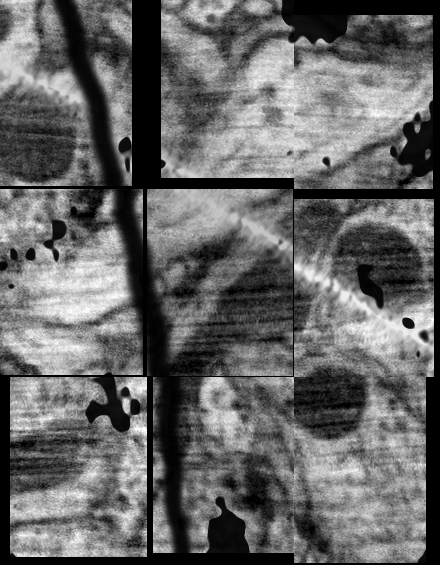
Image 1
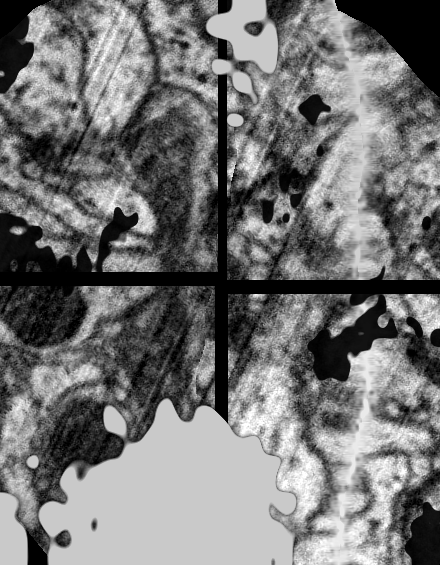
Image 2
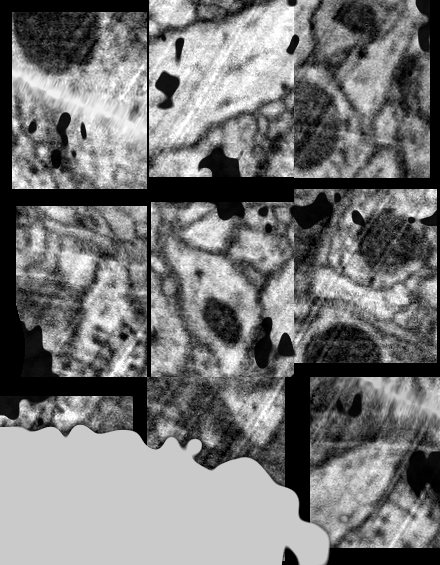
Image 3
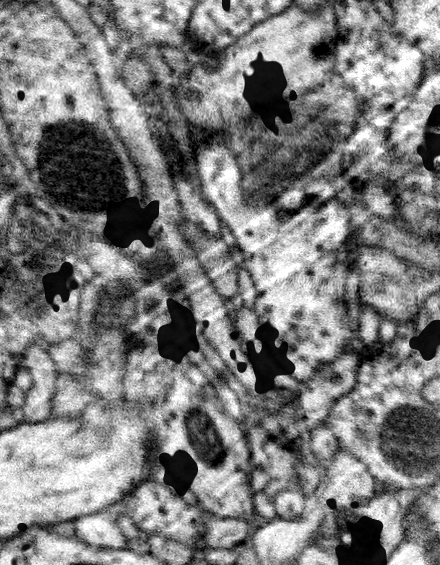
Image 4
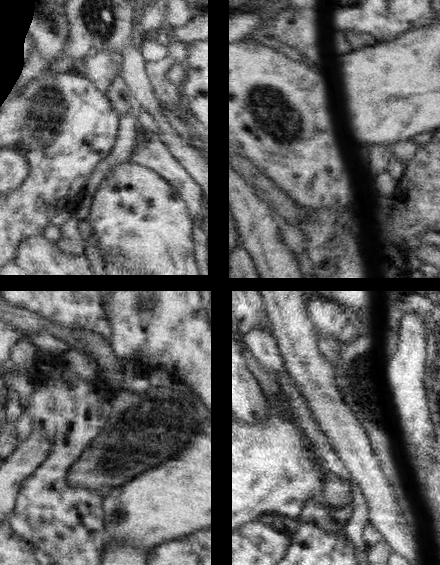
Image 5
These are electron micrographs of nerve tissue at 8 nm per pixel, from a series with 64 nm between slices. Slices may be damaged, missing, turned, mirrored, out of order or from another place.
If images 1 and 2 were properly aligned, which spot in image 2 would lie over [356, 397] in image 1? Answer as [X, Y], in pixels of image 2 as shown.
[16, 320]

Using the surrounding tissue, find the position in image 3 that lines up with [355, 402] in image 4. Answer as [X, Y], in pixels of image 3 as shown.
[355, 162]

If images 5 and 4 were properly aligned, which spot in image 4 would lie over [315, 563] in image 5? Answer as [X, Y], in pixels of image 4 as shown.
[166, 1]

